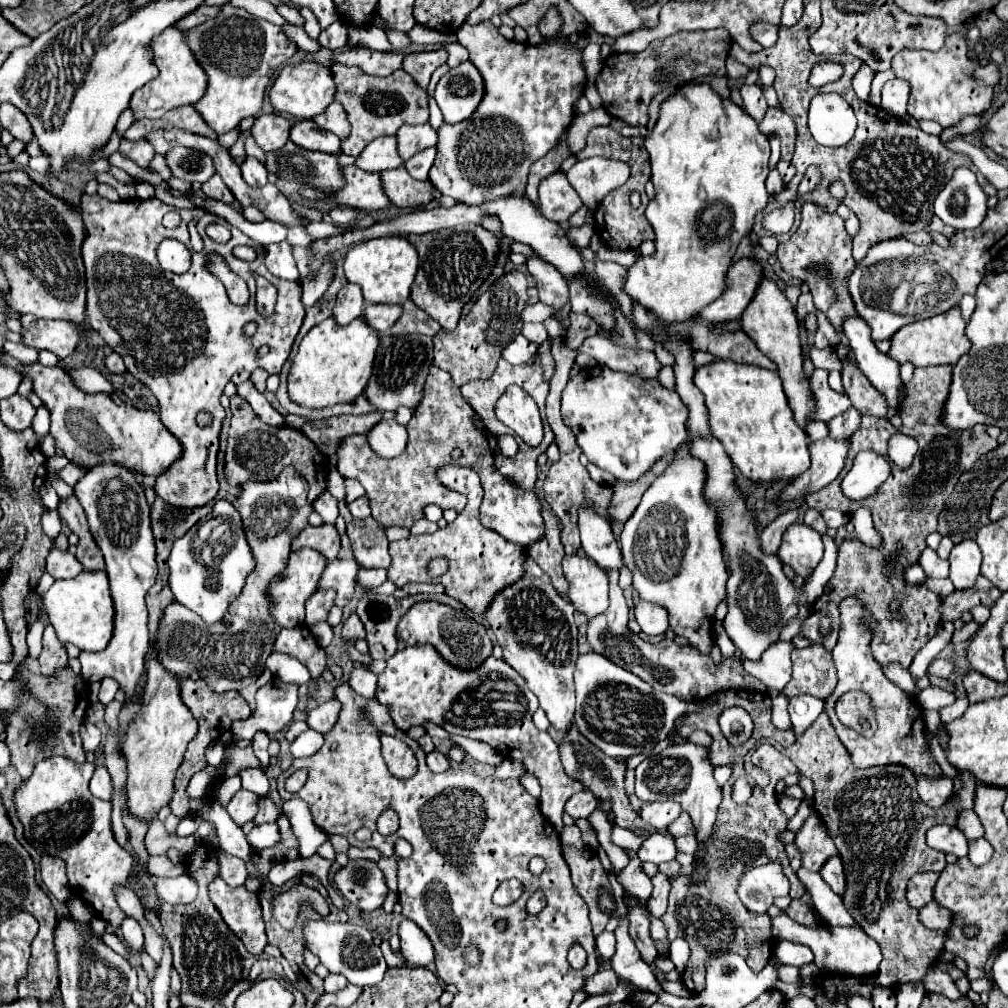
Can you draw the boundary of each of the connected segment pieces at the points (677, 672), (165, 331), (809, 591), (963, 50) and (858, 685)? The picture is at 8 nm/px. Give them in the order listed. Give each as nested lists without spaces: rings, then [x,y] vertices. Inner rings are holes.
[[[603,569],[609,577],[609,607],[593,617],[587,627],[587,641],[591,649],[607,659],[611,659],[615,665],[623,667],[625,671],[631,671],[633,675],[641,677],[649,685],[663,685],[665,693],[671,693],[683,701],[693,701],[693,699],[707,699],[715,695],[717,691],[763,691],[763,683],[755,677],[751,677],[743,669],[743,657],[721,657],[721,663],[715,663],[711,655],[699,655],[695,647],[691,645],[677,645],[671,639],[665,639],[657,645],[647,643],[639,639],[635,633],[629,631],[627,627],[627,617],[629,617],[629,607],[623,597],[623,589],[619,587],[619,571],[607,571]]]
[[[83,195],[81,209],[87,229],[87,237],[83,241],[83,261],[87,269],[87,321],[101,333],[105,343],[123,357],[127,371],[151,389],[161,405],[161,423],[179,439],[183,447],[183,457],[179,457],[171,469],[157,477],[155,493],[165,503],[175,507],[209,505],[219,491],[215,463],[221,421],[225,419],[225,409],[219,403],[223,387],[231,381],[235,371],[265,369],[269,375],[279,375],[305,317],[301,285],[297,281],[275,279],[275,275],[263,267],[263,247],[209,211],[179,209],[181,225],[177,229],[165,229],[161,219],[173,207],[159,199],[131,199],[113,203],[99,195]],[[191,217],[199,217],[197,229],[205,243],[203,251],[191,251],[193,265],[187,273],[167,273],[161,269],[155,249],[165,237],[177,239],[191,249],[187,231],[187,221]],[[209,223],[227,225],[227,229],[233,231],[231,241],[225,245],[211,241],[205,235],[205,227]],[[235,245],[249,245],[257,249],[257,261],[247,263],[233,257],[231,249]],[[211,251],[221,253],[227,263],[233,261],[231,269],[247,281],[253,295],[247,305],[233,305],[223,283],[207,271],[205,257]],[[253,273],[269,279],[269,283],[277,289],[273,315],[263,317],[255,309],[257,289]],[[251,319],[257,319],[259,331],[245,337],[243,325]],[[265,343],[271,351],[265,357],[257,357],[259,347]],[[201,411],[213,415],[213,421],[207,427],[199,427],[195,421]]]
[[[683,335],[671,336],[664,345],[664,348],[670,351],[674,357],[677,357],[677,363],[675,363],[675,379],[677,379],[677,393],[679,397],[683,399],[683,403],[687,405],[689,409],[689,443],[691,443],[691,453],[695,457],[699,457],[705,465],[707,465],[707,483],[705,483],[705,497],[717,505],[719,509],[719,531],[721,531],[721,541],[723,541],[723,555],[725,555],[725,561],[727,561],[727,567],[729,567],[729,581],[727,581],[727,603],[729,603],[729,613],[723,621],[733,645],[741,651],[741,655],[745,659],[759,659],[761,653],[779,639],[779,631],[781,627],[785,627],[789,623],[789,619],[793,619],[797,615],[797,607],[799,603],[815,603],[817,597],[821,597],[823,589],[827,585],[829,579],[832,577],[836,567],[838,549],[834,540],[827,534],[822,535],[824,543],[824,554],[816,570],[813,572],[811,578],[804,582],[802,588],[795,589],[793,583],[785,577],[783,573],[783,565],[779,561],[779,557],[775,555],[763,555],[761,547],[759,547],[759,535],[755,531],[755,519],[751,515],[751,511],[745,507],[745,501],[737,495],[735,491],[735,473],[733,473],[733,465],[731,465],[731,459],[729,455],[725,453],[723,445],[711,437],[711,431],[707,427],[707,409],[703,405],[703,395],[699,393],[699,389],[695,387],[693,383],[693,373],[695,373],[695,367],[693,367],[693,359],[691,359],[691,347],[687,343],[687,339]]]
[[[961,33],[947,35],[939,51],[903,51],[895,55],[891,69],[911,85],[907,113],[915,119],[937,121],[941,127],[955,125],[967,115],[983,115],[989,111],[993,87],[999,81],[997,65],[979,65],[979,61],[969,55],[969,45]]]
[[[847,597],[845,601],[841,601],[839,609],[841,609],[841,631],[839,631],[839,641],[833,649],[833,661],[837,665],[839,683],[837,683],[833,695],[825,701],[825,713],[829,715],[833,727],[837,729],[837,735],[843,741],[845,749],[849,751],[851,763],[857,769],[867,769],[867,767],[875,767],[875,765],[903,765],[903,767],[909,767],[917,777],[919,775],[943,777],[943,771],[937,765],[937,761],[933,759],[931,747],[925,739],[927,729],[925,729],[925,721],[923,721],[923,709],[919,707],[919,703],[913,695],[905,693],[895,683],[891,683],[883,675],[879,663],[871,657],[871,649],[869,649],[871,633],[867,627],[863,627],[857,621],[859,617],[863,617],[863,605],[857,599]],[[847,691],[865,691],[871,695],[873,707],[877,713],[877,731],[873,737],[863,737],[861,733],[845,727],[837,719],[835,701]]]

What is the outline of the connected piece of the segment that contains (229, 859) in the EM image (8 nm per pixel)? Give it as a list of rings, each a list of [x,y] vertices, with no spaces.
[[[219,851],[219,877],[225,879],[229,887],[243,887],[247,881],[247,869],[245,863],[225,851]]]

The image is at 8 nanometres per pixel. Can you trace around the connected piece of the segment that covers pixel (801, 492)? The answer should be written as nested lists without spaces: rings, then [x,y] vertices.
[[[829,437],[821,439],[821,441],[813,441],[809,445],[809,453],[811,453],[811,467],[795,477],[779,495],[777,503],[787,503],[799,497],[805,497],[807,493],[819,491],[823,487],[827,487],[831,481],[837,479],[837,475],[841,473],[843,465],[845,465],[845,457],[847,457],[847,449],[849,441],[847,439],[839,439],[833,441]]]

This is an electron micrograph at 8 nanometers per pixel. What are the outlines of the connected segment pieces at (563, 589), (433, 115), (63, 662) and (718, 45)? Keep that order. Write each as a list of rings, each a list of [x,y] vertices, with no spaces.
[[[541,509],[541,517],[545,523],[543,539],[531,543],[527,547],[527,553],[551,577],[551,583],[559,591],[559,595],[567,599],[567,579],[561,571],[561,559],[565,557],[563,543],[559,537],[561,527],[559,527],[557,517],[549,509]]]
[[[428,95],[428,99],[429,99],[429,111],[430,111],[429,124],[434,129],[437,130],[443,124],[443,115],[434,98]]]
[[[45,627],[45,633],[43,633],[43,653],[39,657],[39,663],[41,663],[41,673],[45,677],[53,677],[57,675],[59,669],[65,669],[69,665],[69,659],[61,659],[63,651],[61,651],[61,641],[57,639],[53,627]]]
[[[711,29],[693,33],[679,31],[673,37],[651,43],[641,53],[611,53],[595,83],[603,107],[611,117],[625,121],[627,125],[643,127],[647,123],[647,107],[653,95],[697,77],[725,77],[725,57],[729,47],[731,35],[725,29]]]

